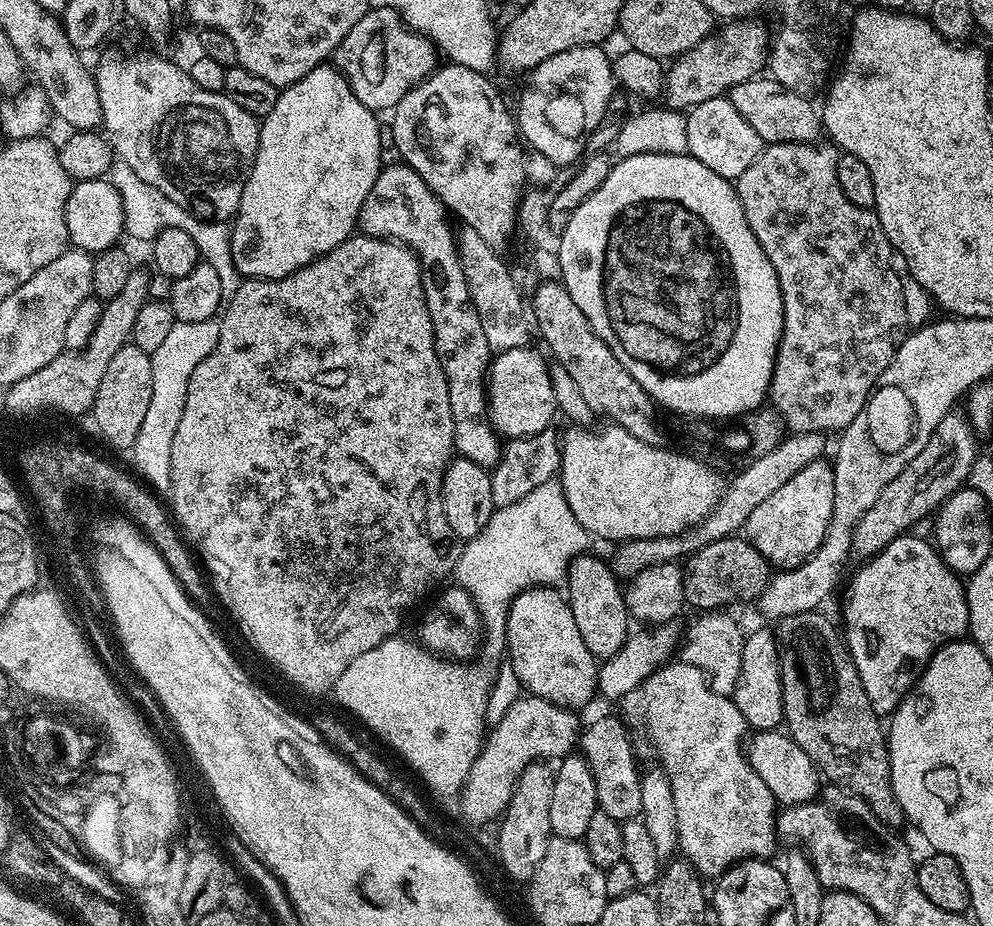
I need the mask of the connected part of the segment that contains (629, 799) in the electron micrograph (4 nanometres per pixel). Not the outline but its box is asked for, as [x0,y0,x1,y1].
[578,716,642,822]

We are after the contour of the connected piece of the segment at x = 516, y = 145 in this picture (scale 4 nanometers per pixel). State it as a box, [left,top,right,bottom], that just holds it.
[391,62,526,250]

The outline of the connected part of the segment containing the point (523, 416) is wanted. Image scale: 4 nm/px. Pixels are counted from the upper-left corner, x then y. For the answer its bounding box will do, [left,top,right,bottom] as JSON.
[486,346,558,441]

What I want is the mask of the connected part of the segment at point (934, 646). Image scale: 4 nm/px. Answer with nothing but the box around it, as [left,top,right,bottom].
[842,534,969,714]

